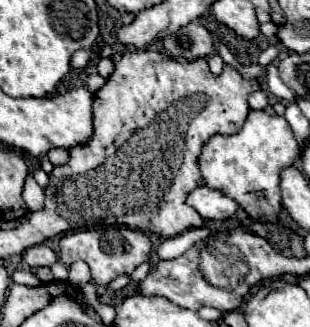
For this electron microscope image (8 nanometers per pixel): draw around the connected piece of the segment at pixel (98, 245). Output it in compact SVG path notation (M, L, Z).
M108 228L108 230L84 230L84 232L72 232L66 234L59 241L59 259L70 266L78 260L84 260L90 266L92 282L98 286L108 286L114 278L120 274L132 274L142 262L150 258L152 252L152 240L148 234L132 228Z

